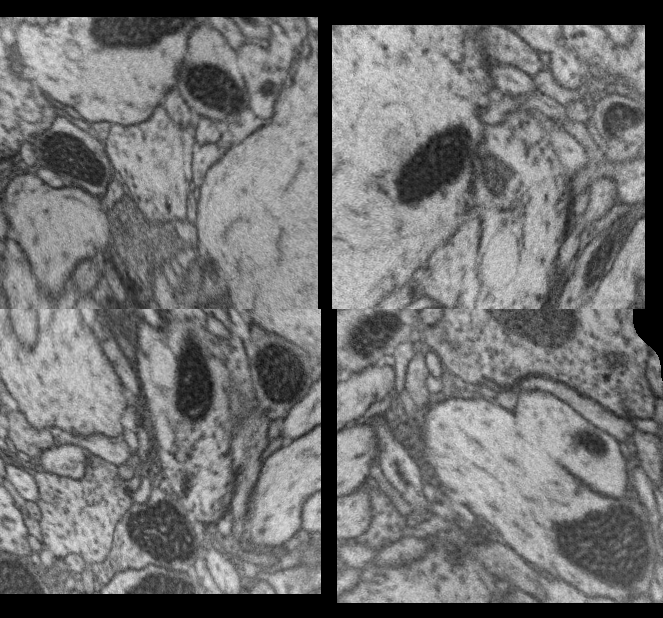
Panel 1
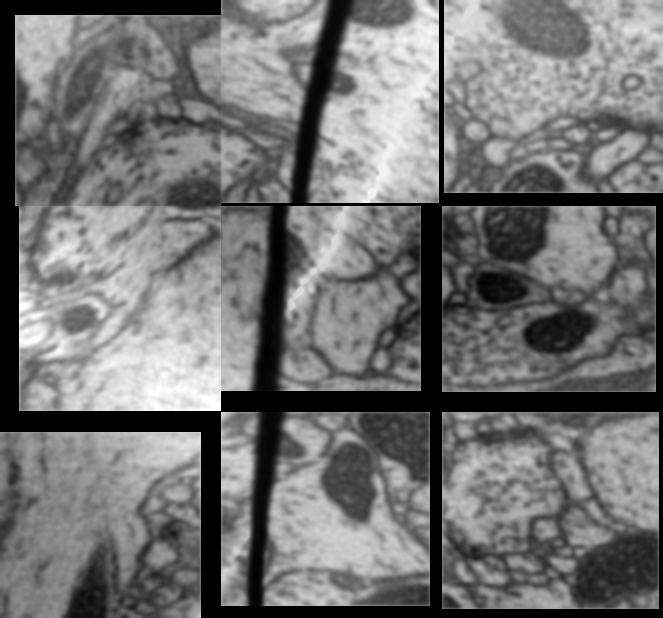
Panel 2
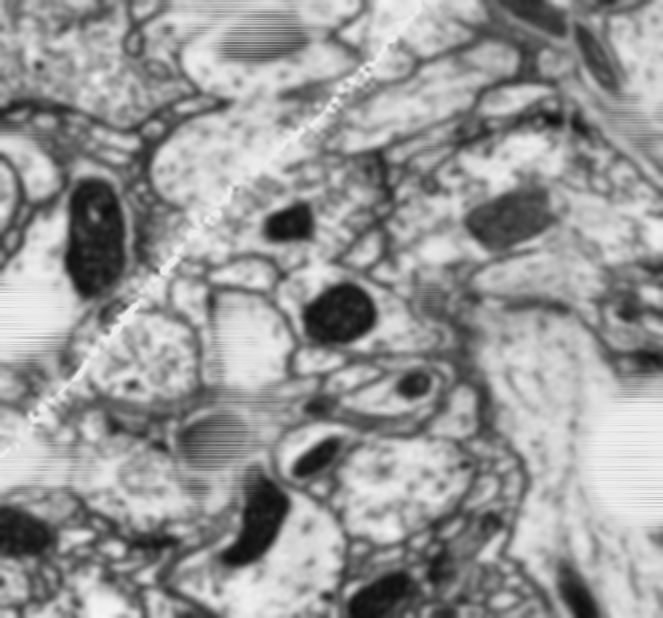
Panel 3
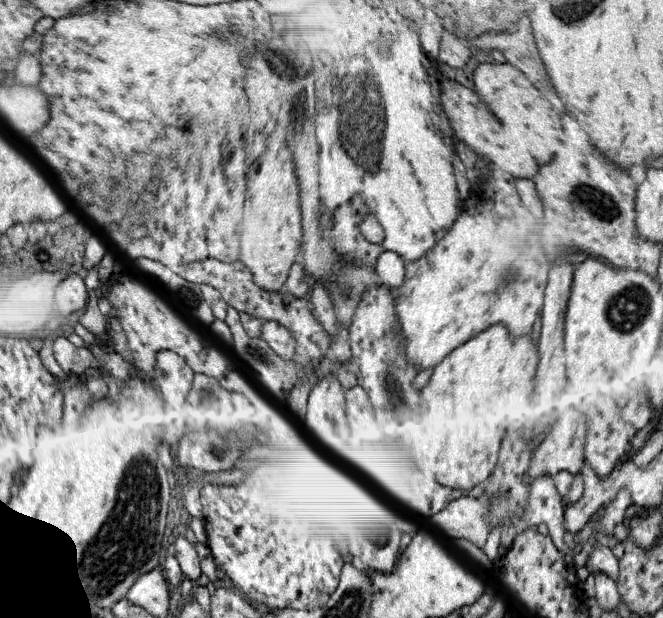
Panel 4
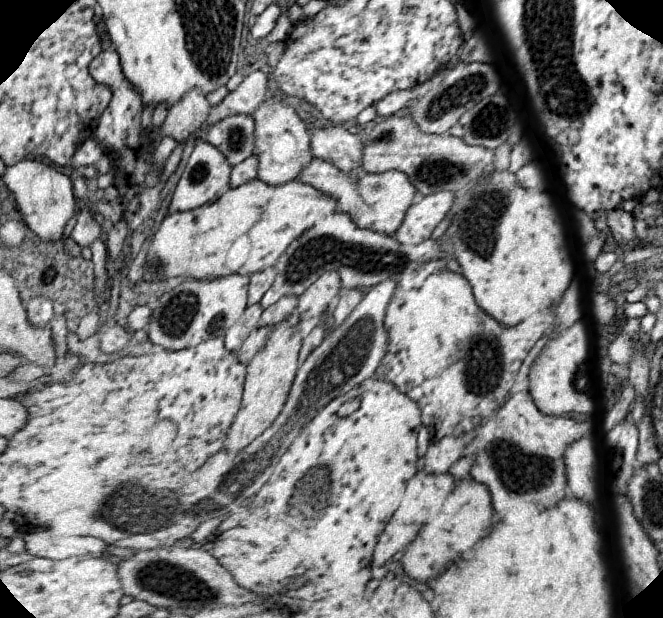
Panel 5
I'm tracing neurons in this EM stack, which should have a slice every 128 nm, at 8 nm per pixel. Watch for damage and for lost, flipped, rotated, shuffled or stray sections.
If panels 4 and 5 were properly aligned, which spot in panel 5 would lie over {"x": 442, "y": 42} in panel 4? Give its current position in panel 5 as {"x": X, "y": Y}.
{"x": 374, "y": 585}

